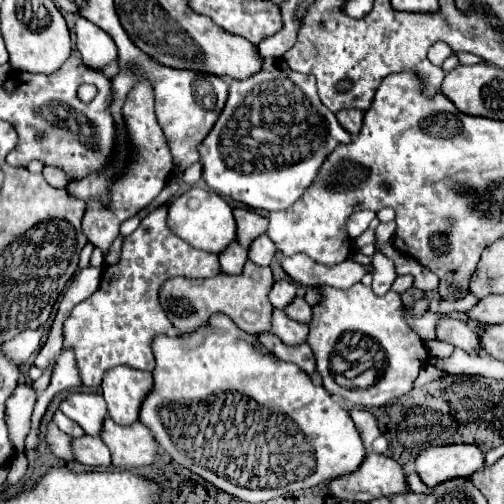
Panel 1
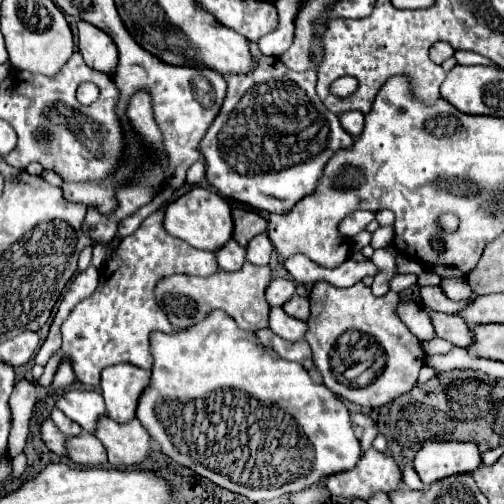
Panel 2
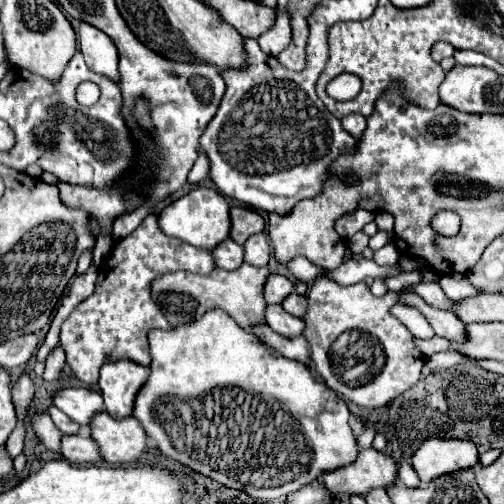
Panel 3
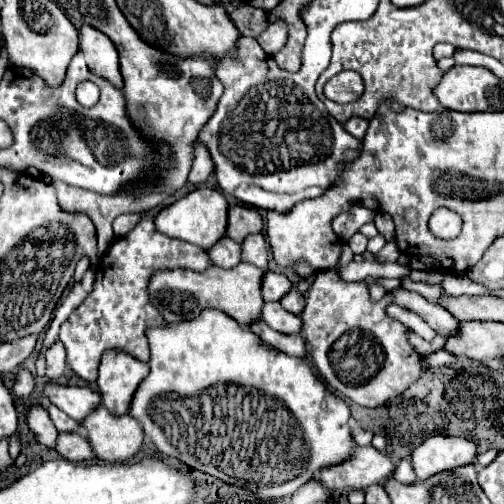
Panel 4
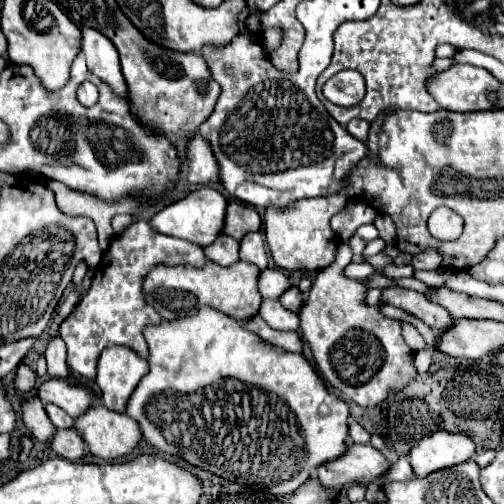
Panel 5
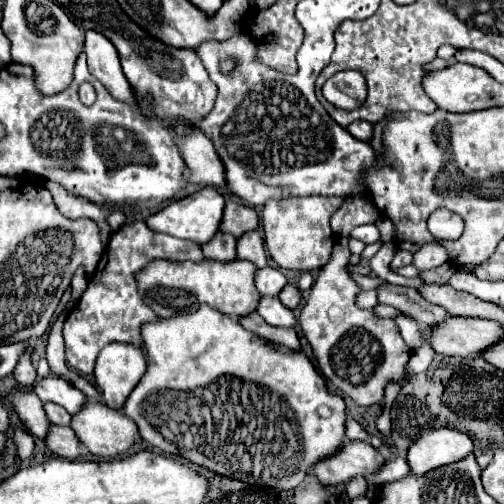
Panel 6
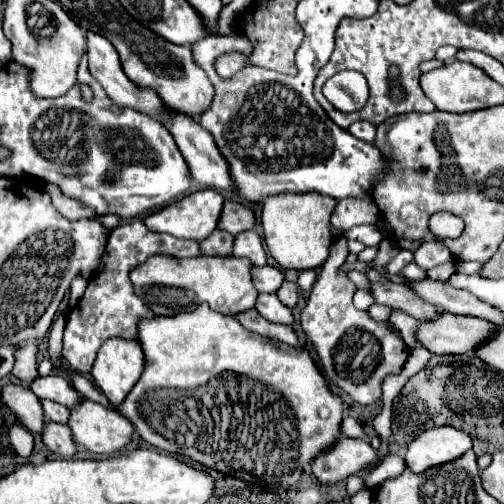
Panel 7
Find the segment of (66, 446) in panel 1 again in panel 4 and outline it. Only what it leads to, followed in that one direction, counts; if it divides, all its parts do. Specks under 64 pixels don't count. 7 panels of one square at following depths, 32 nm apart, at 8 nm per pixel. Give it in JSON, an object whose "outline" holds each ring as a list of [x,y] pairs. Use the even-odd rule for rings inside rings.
{"outline":[[[32,404],[26,408],[26,422],[28,422],[28,428],[34,432],[36,440],[48,448],[54,448],[56,444],[56,426],[52,424],[48,412],[40,406],[40,404]]]}

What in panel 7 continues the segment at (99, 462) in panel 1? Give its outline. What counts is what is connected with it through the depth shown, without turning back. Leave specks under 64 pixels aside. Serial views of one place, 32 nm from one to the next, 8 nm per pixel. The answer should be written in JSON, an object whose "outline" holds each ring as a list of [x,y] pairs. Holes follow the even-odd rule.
{"outline":[[[46,420],[44,422],[44,432],[42,432],[42,442],[48,450],[52,450],[58,456],[72,458],[76,454],[76,444],[74,444],[70,428],[66,424]]]}

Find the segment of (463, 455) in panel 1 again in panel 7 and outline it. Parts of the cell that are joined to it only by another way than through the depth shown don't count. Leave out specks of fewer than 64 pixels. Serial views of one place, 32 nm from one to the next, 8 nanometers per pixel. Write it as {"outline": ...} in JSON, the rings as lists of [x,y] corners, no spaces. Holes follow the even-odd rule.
{"outline":[[[434,426],[416,436],[408,448],[404,462],[412,472],[424,472],[430,466],[452,462],[472,448],[472,438],[452,426]]]}

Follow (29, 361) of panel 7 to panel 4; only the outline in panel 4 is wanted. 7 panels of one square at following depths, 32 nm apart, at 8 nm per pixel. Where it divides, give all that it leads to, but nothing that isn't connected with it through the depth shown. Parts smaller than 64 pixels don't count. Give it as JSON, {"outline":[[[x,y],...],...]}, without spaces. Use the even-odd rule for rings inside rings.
{"outline":[[[20,368],[20,372],[16,374],[16,382],[14,382],[14,386],[12,386],[12,392],[14,392],[20,400],[24,400],[24,398],[30,396],[32,390],[34,390],[34,376],[32,376],[32,372],[26,370],[26,368]]]}

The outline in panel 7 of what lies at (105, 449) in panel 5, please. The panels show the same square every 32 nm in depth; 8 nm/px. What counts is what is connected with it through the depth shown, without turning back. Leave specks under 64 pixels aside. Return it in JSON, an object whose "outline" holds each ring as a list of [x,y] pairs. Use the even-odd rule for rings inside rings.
{"outline":[[[82,398],[80,404],[70,410],[68,428],[76,444],[96,454],[118,452],[132,438],[130,420],[88,398]]]}

